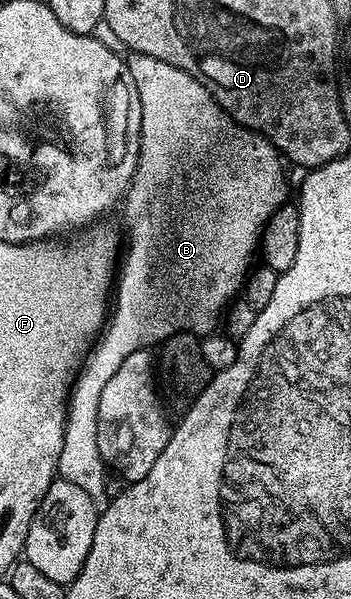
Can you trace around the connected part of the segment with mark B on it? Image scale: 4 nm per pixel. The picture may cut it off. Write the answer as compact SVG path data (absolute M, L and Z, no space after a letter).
M132 53L127 56L126 62L130 69L130 77L134 77L134 89L138 89L138 101L142 101L140 156L132 184L128 187L128 194L122 200L124 223L128 226L128 243L126 239L126 250L123 252L122 262L118 267L118 278L114 283L114 298L110 303L110 314L104 324L104 330L100 332L96 342L88 350L88 356L85 357L77 374L76 382L72 384L72 393L68 400L68 420L64 426L64 448L60 454L60 470L58 472L59 478L70 481L70 485L78 485L78 489L90 493L90 497L98 509L107 507L110 500L122 497L125 488L125 484L116 477L112 477L108 483L107 477L104 476L106 468L98 453L98 401L102 401L102 389L106 389L106 381L110 381L110 377L114 377L115 371L122 366L122 361L126 361L126 357L130 357L130 353L163 345L173 335L179 335L183 331L197 337L211 332L215 328L212 326L215 323L217 326L221 322L229 304L241 294L244 280L248 278L248 272L253 270L252 255L254 259L260 246L260 235L264 232L266 221L270 221L272 214L289 198L288 183L284 180L285 164L282 162L280 152L264 136L257 135L249 127L244 127L235 119L230 118L220 108L216 98L197 79L190 77L190 73L186 73L166 61L158 61L158 57L150 57L149 55Z

